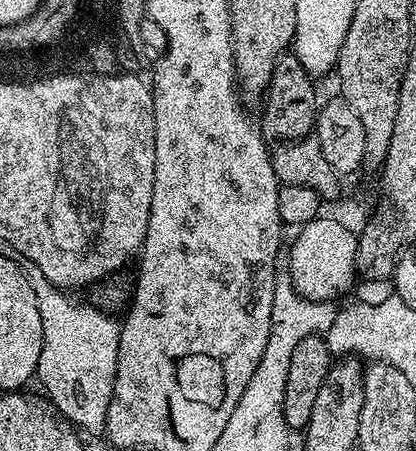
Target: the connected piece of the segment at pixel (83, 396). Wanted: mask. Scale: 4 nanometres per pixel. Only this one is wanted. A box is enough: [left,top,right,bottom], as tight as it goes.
[37,286,120,433]

